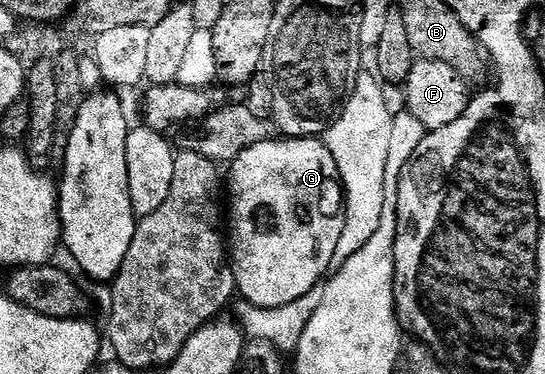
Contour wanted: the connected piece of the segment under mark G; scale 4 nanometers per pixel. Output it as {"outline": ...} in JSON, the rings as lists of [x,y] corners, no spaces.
{"outline":[[[278,137],[239,153],[227,171],[227,223],[233,226],[233,232],[230,230],[227,235],[227,246],[237,282],[236,294],[244,302],[275,309],[311,293],[330,274],[331,257],[335,257],[339,233],[343,233],[345,224],[343,188],[331,149],[317,137]]]}

